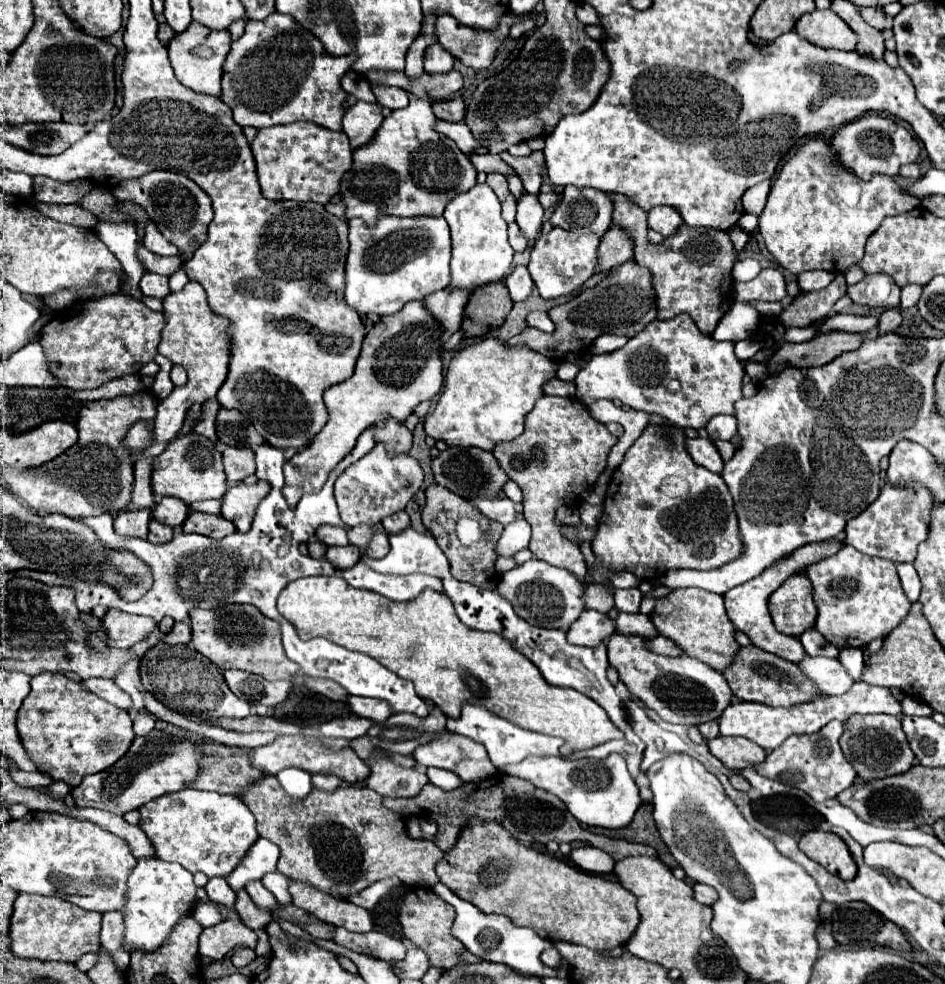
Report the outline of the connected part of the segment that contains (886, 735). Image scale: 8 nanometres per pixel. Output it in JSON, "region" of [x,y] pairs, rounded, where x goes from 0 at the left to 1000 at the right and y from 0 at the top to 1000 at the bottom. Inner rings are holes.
{"region":[[[904,727],[895,731],[893,745],[889,749],[889,759],[912,794],[959,786],[967,777],[967,765],[954,743],[952,729],[946,727]]]}

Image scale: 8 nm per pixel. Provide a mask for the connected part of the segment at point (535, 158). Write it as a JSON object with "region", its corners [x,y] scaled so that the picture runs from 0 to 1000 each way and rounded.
{"region":[[[565,153],[559,160],[542,160],[538,154],[531,154],[529,162],[533,166],[538,166],[540,170],[544,170],[544,174],[548,174],[554,192],[563,198],[569,196],[571,186],[574,186],[574,170],[576,170],[576,155],[574,153]]]}

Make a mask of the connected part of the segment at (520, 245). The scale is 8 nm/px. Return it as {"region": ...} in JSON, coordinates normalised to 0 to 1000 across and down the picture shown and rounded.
{"region":[[[540,227],[538,229],[538,237],[540,237],[540,249],[544,251],[544,255],[554,255],[559,251],[559,243],[554,241],[554,237],[550,235],[548,227]]]}

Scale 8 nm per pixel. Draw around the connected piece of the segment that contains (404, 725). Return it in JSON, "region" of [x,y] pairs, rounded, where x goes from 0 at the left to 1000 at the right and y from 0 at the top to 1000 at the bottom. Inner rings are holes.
{"region":[[[417,725],[411,733],[396,735],[389,743],[398,759],[413,765],[436,765],[440,759],[474,745],[472,727],[442,729],[438,725]]]}

